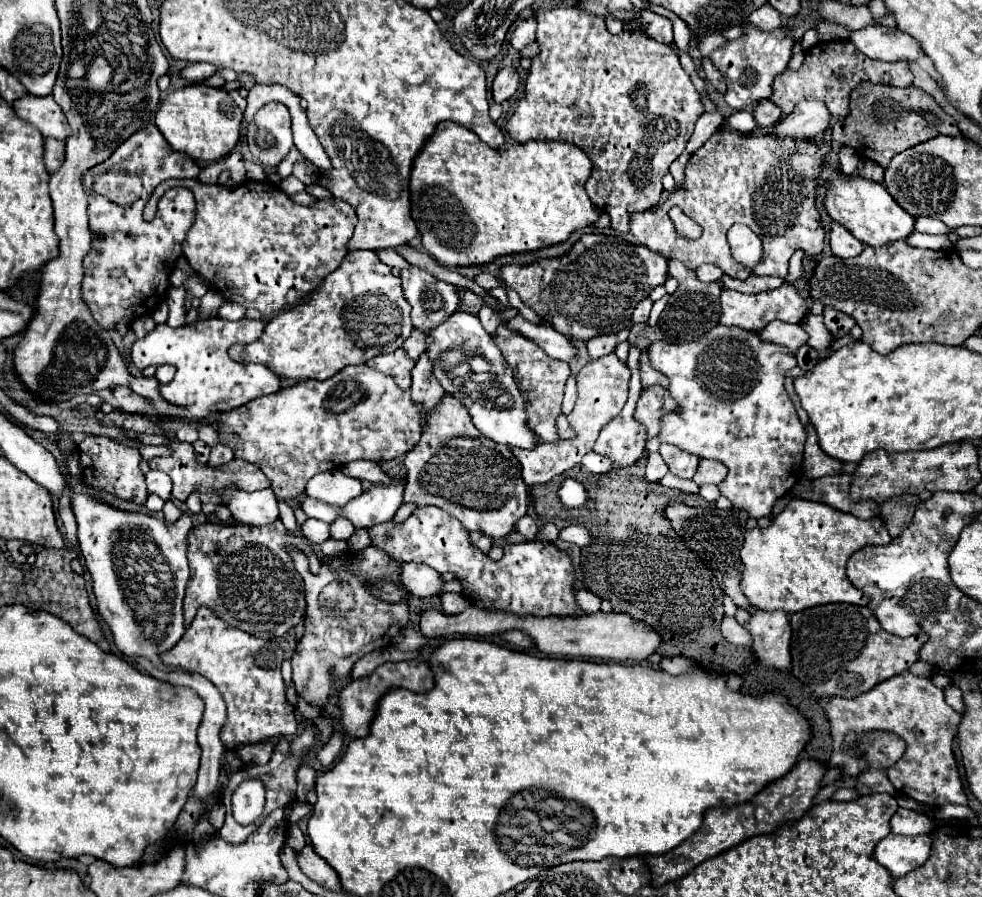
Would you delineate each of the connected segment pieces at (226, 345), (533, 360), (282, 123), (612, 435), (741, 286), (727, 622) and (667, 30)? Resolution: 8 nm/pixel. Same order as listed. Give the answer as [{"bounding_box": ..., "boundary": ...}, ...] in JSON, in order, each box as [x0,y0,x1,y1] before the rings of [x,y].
[{"bounding_box":[131,317,279,419],"boundary":[[[215,317],[207,321],[195,321],[177,329],[169,327],[167,323],[159,323],[145,339],[133,343],[131,363],[137,369],[163,363],[175,365],[177,373],[171,383],[159,387],[161,395],[171,403],[185,405],[191,419],[205,419],[211,411],[229,411],[245,405],[255,397],[269,395],[279,389],[279,377],[265,365],[243,365],[231,359],[227,353],[227,349],[231,349],[235,343],[249,343],[251,339],[259,339],[263,327],[263,321],[253,321],[247,317],[239,321]]]},{"bounding_box":[493,323,571,441],"boundary":[[[501,323],[497,327],[493,341],[497,341],[497,347],[501,349],[509,367],[513,369],[513,377],[517,381],[517,387],[521,389],[521,393],[525,393],[525,399],[527,399],[525,401],[525,413],[529,417],[529,427],[537,433],[539,439],[555,441],[557,439],[555,417],[561,413],[565,381],[571,375],[569,363],[551,359],[537,343],[529,341],[527,337],[521,337],[521,333],[513,333],[513,329],[509,329],[505,323]]]},{"bounding_box":[247,105,293,167],"boundary":[[[263,105],[247,129],[247,143],[261,165],[277,167],[293,147],[291,115],[287,105]]]},{"bounding_box":[593,345,645,467],"boundary":[[[631,345],[629,357],[627,357],[627,365],[631,367],[631,397],[627,399],[623,411],[609,421],[603,431],[599,433],[599,439],[593,447],[595,453],[605,455],[607,459],[611,459],[617,467],[627,467],[633,465],[645,451],[645,429],[643,425],[639,425],[633,419],[633,409],[641,391],[641,381],[639,381],[639,347]]]},{"bounding_box":[717,275,783,293],"boundary":[[[723,275],[721,279],[717,279],[719,285],[723,285],[723,289],[735,289],[735,291],[741,291],[741,293],[759,293],[759,291],[767,291],[767,289],[775,289],[783,283],[781,277],[757,277],[757,275],[751,275],[749,279],[741,281],[741,279],[733,279],[733,277],[727,277]]]},{"bounding_box":[721,615,753,653],"boundary":[[[725,615],[723,623],[721,623],[721,631],[723,631],[723,637],[725,637],[729,643],[743,645],[743,647],[751,649],[751,653],[753,653],[753,645],[751,645],[753,637],[749,637],[749,631],[747,631],[745,627],[741,627],[741,625],[735,621],[735,617],[727,617],[727,615]]]},{"bounding_box":[641,10,673,45],"boundary":[[[644,10],[641,12],[641,20],[645,25],[645,34],[648,37],[666,45],[673,42],[673,25],[668,18]]]}]

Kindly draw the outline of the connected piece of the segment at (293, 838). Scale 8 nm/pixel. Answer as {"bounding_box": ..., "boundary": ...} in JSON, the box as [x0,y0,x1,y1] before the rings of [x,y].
{"bounding_box":[287,825,307,853],"boundary":[[[289,825],[289,831],[287,831],[287,845],[289,845],[295,853],[301,853],[301,849],[307,845],[305,835],[301,833],[301,829],[299,829],[297,825]]]}

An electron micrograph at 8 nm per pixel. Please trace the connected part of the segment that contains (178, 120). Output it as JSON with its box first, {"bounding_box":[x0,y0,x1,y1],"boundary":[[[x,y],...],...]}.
{"bounding_box":[155,85,241,161],"boundary":[[[187,85],[163,95],[155,113],[155,125],[175,151],[187,153],[189,157],[201,161],[219,161],[229,155],[239,139],[241,115],[241,109],[233,103],[227,91],[207,85]]]}

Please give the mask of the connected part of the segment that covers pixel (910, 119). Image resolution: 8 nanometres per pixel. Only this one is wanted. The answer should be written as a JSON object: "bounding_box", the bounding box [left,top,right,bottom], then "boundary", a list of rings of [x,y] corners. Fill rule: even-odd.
{"bounding_box":[831,83,961,167],"boundary":[[[861,83],[851,93],[851,113],[831,127],[831,139],[853,147],[859,157],[887,167],[891,157],[937,135],[961,135],[957,123],[923,89]]]}

